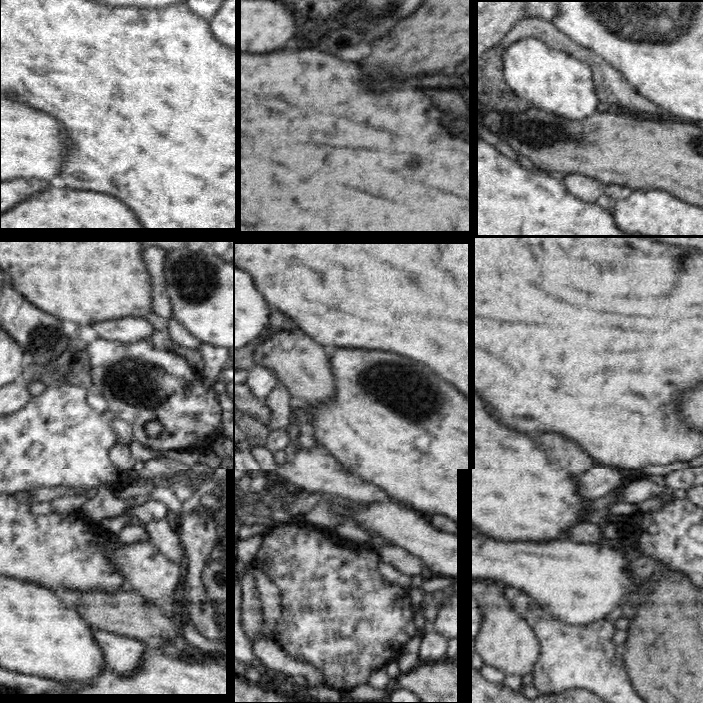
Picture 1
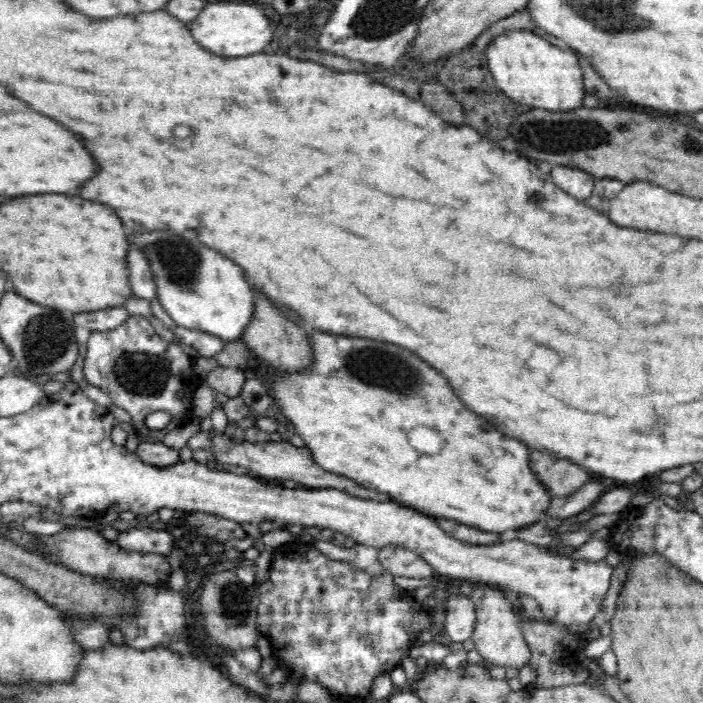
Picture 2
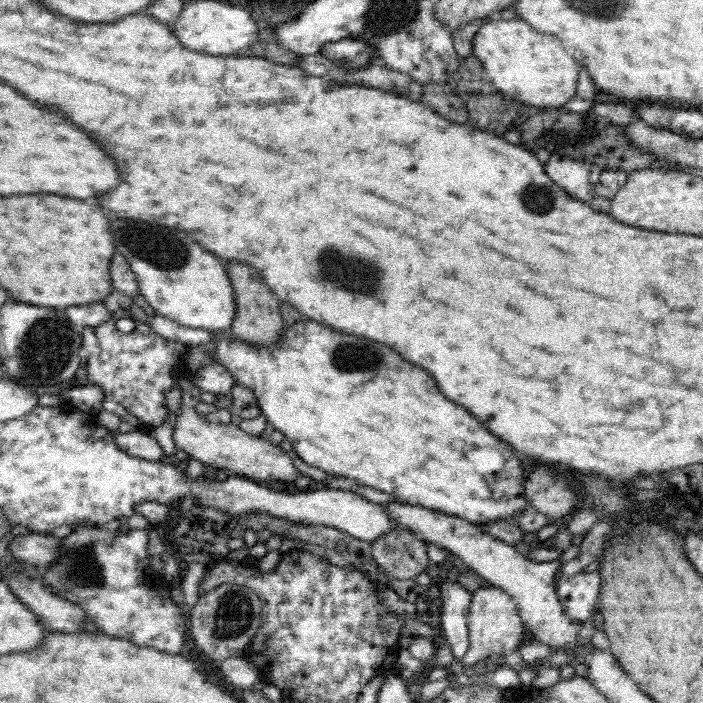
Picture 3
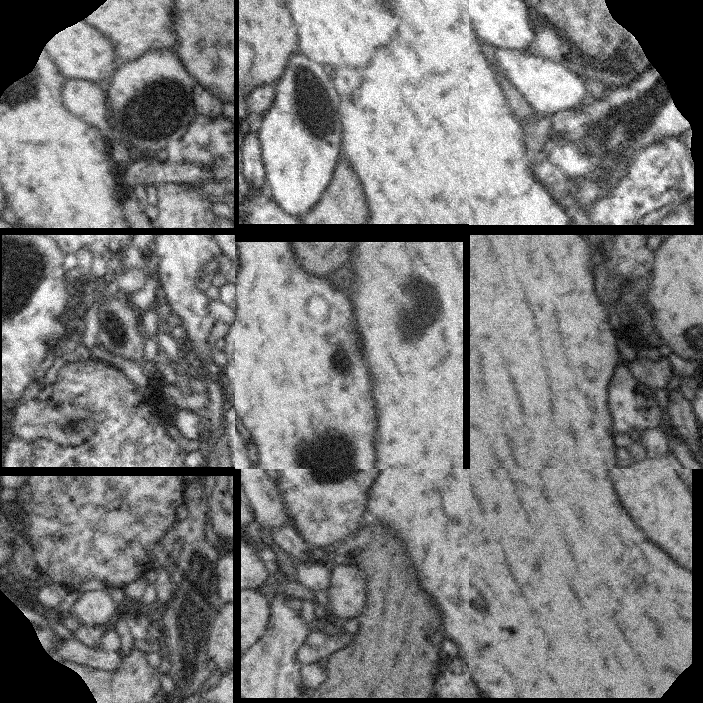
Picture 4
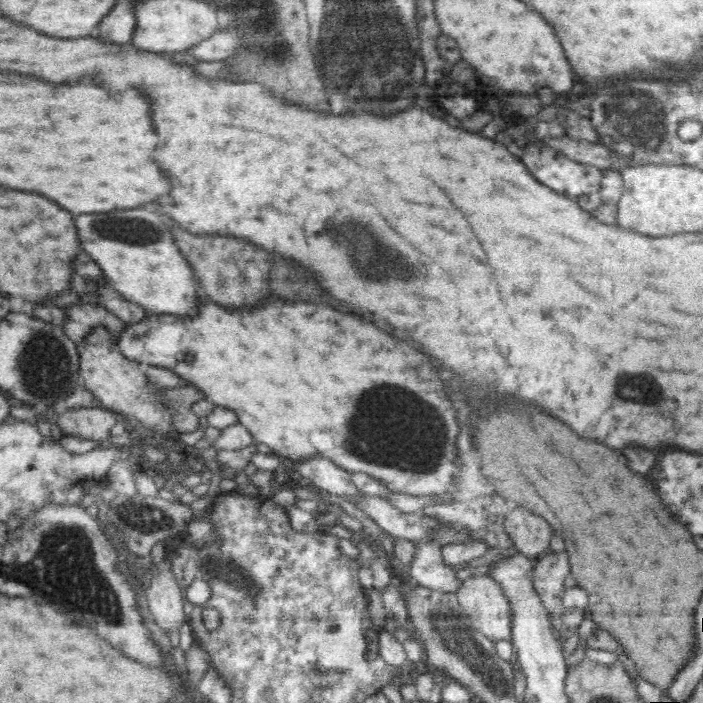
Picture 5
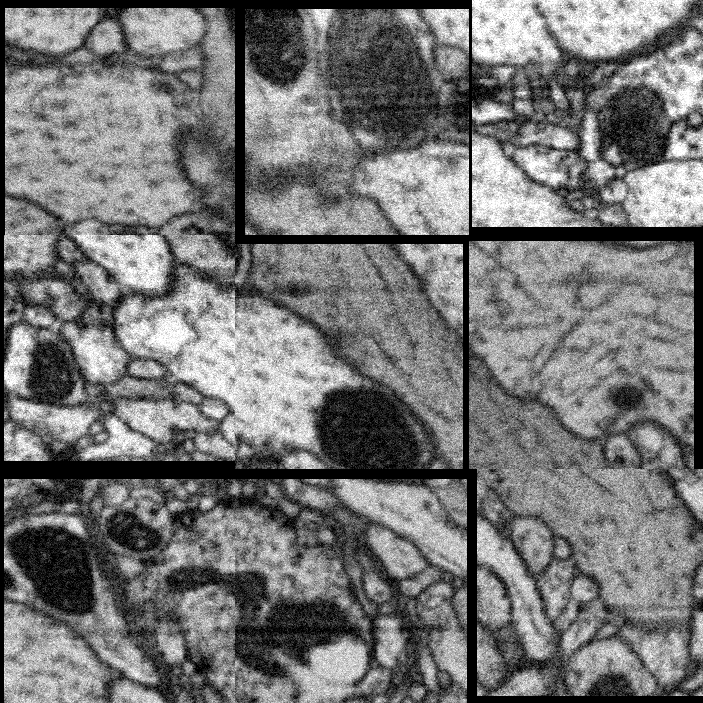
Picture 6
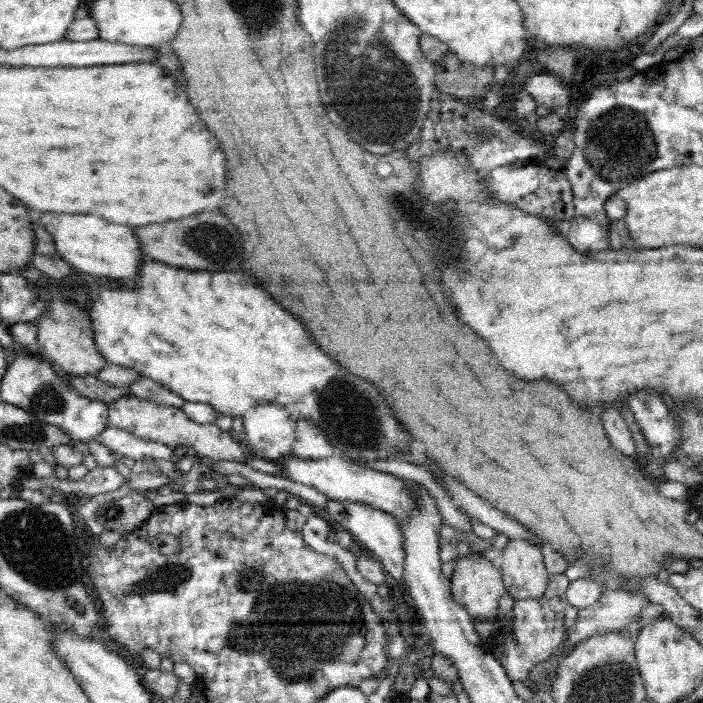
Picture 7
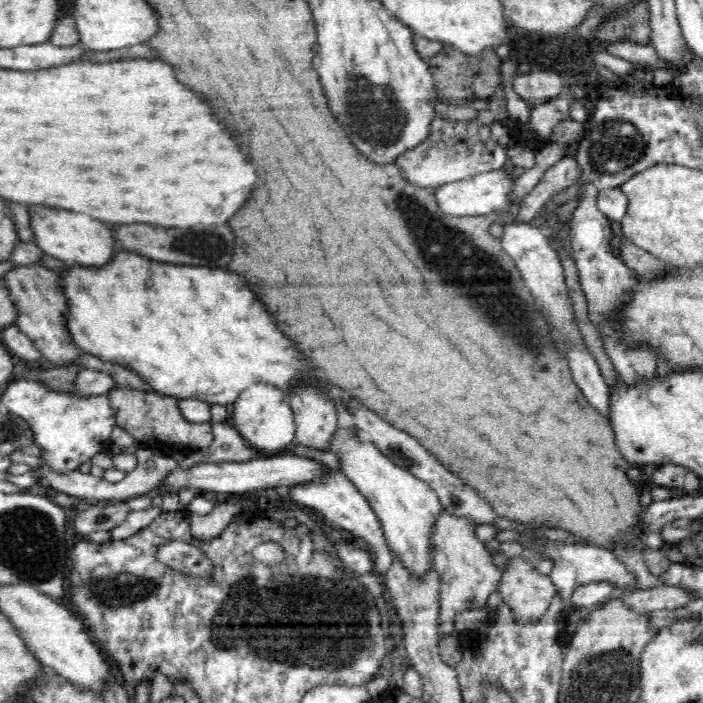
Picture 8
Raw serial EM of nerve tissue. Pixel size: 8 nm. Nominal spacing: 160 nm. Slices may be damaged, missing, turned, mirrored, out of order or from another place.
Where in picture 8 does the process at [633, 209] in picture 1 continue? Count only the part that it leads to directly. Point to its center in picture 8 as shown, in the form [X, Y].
[682, 215]

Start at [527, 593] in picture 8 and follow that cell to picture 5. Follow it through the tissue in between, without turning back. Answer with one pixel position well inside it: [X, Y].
[530, 535]

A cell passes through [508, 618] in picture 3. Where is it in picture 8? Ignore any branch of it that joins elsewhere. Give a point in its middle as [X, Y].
[468, 576]

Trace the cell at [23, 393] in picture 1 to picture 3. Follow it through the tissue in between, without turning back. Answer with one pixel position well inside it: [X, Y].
[3, 400]

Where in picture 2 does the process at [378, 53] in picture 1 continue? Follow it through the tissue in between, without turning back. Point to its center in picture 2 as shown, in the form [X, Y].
[467, 6]

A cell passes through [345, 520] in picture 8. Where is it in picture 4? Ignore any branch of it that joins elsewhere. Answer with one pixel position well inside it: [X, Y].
[245, 569]

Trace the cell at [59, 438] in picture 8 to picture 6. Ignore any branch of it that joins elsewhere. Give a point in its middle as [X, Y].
[37, 363]

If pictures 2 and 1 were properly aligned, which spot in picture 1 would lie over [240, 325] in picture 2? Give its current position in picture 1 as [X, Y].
[239, 334]

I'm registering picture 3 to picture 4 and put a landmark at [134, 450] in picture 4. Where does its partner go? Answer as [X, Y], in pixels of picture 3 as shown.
[293, 585]

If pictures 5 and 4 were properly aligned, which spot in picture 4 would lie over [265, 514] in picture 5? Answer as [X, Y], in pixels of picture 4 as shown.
[172, 384]

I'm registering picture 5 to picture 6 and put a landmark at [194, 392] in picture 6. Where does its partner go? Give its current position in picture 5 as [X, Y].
[190, 400]

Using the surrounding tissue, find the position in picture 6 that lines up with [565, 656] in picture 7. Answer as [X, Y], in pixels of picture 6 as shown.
[572, 648]

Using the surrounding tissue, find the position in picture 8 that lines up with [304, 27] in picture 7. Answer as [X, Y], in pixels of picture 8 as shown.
[304, 27]

